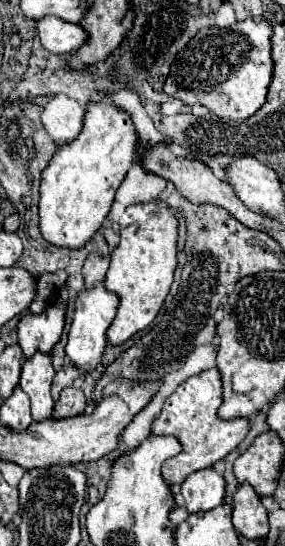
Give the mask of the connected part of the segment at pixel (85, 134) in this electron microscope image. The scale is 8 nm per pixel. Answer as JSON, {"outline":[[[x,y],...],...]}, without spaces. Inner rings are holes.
{"outline":[[[111,102],[89,104],[79,136],[59,148],[43,170],[39,188],[39,228],[53,246],[81,248],[101,228],[107,218],[115,192],[133,164],[137,132],[131,118]]]}

